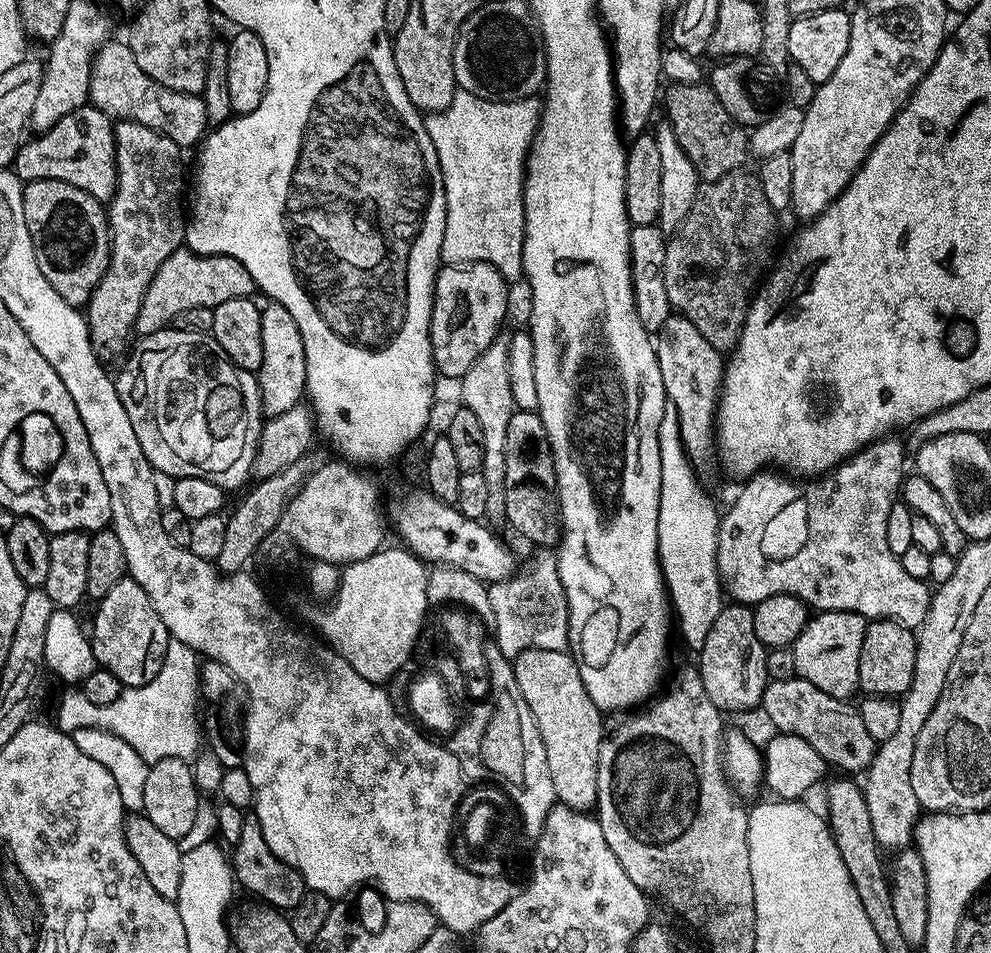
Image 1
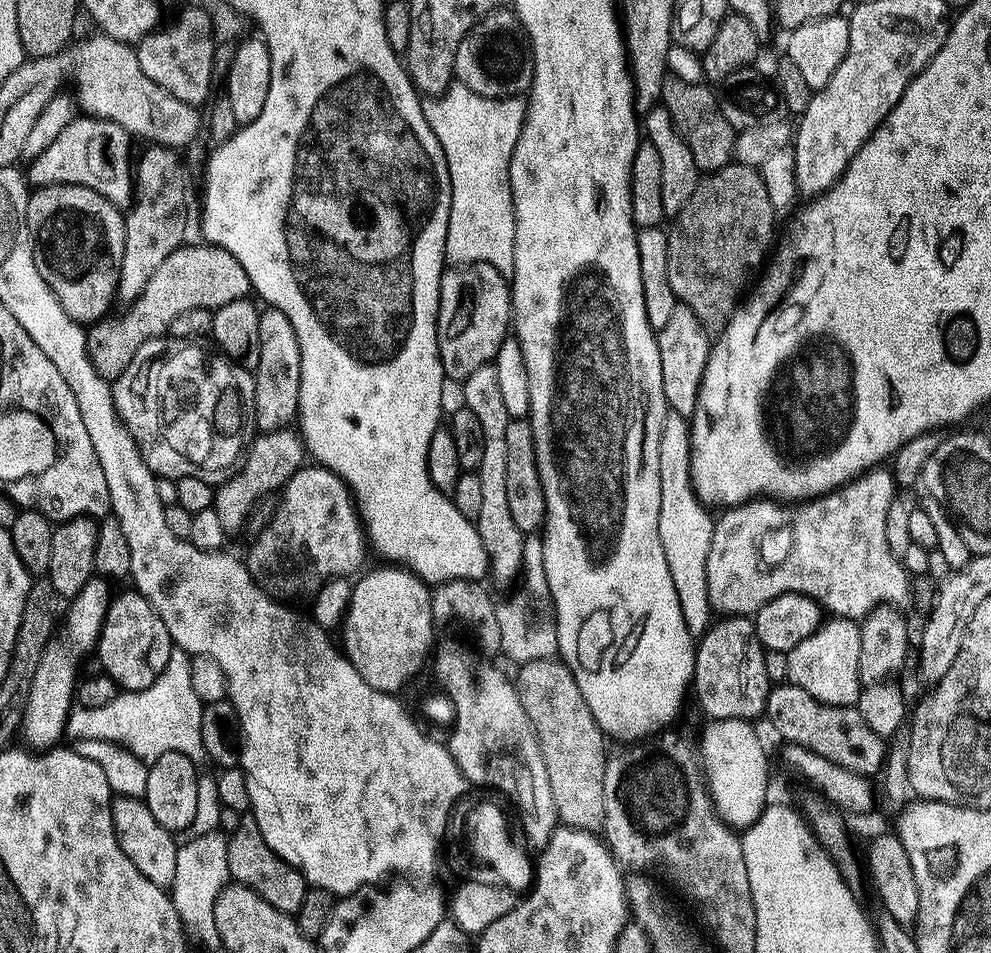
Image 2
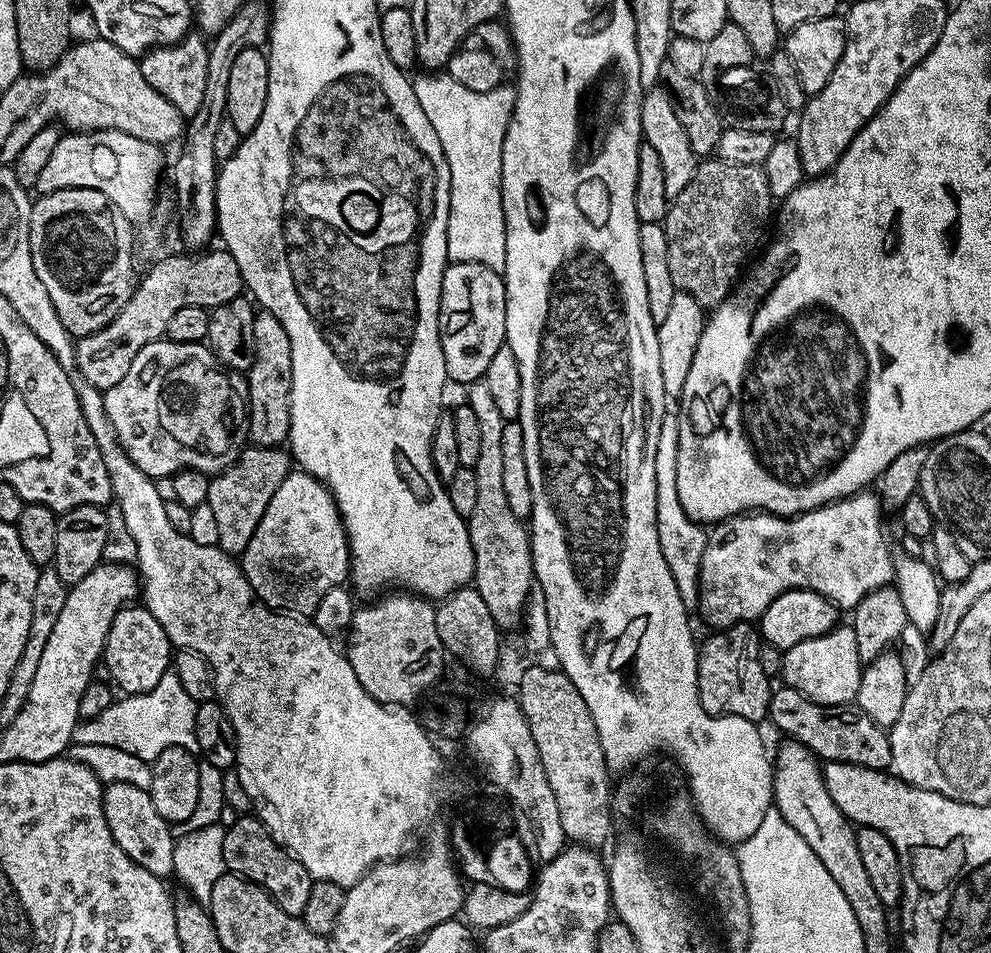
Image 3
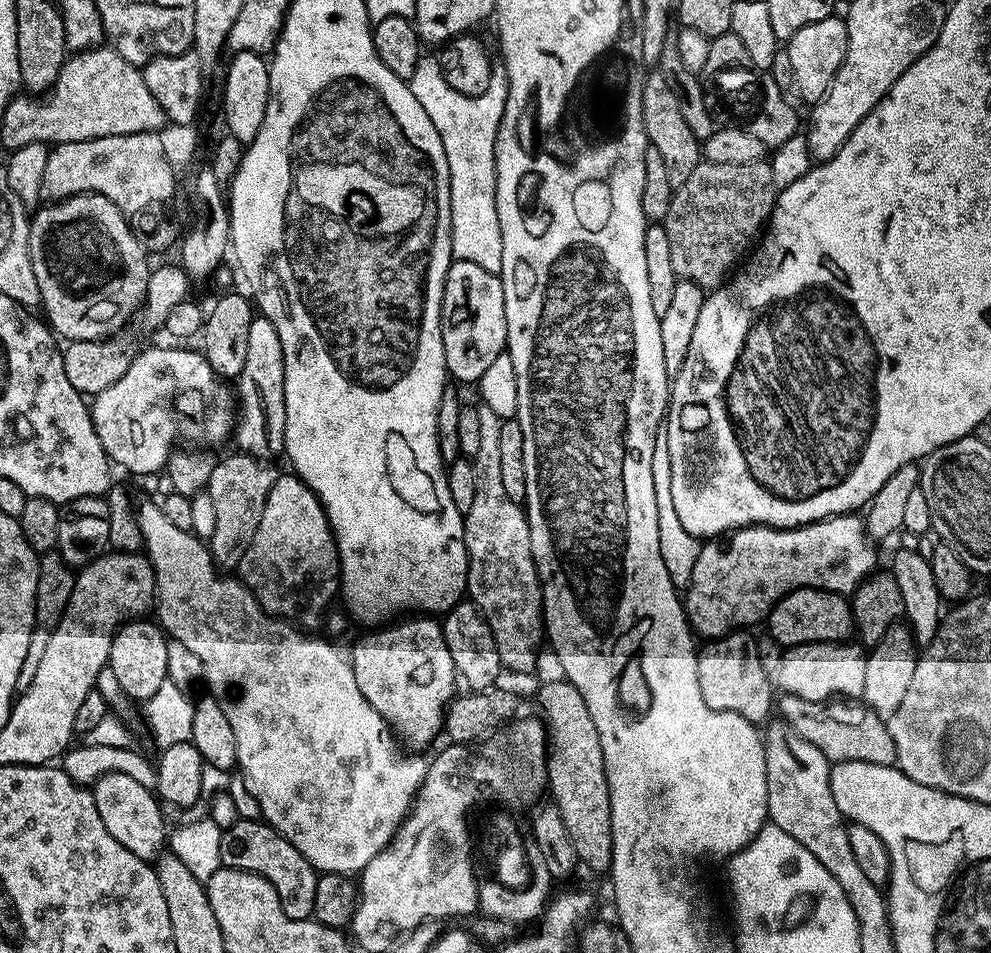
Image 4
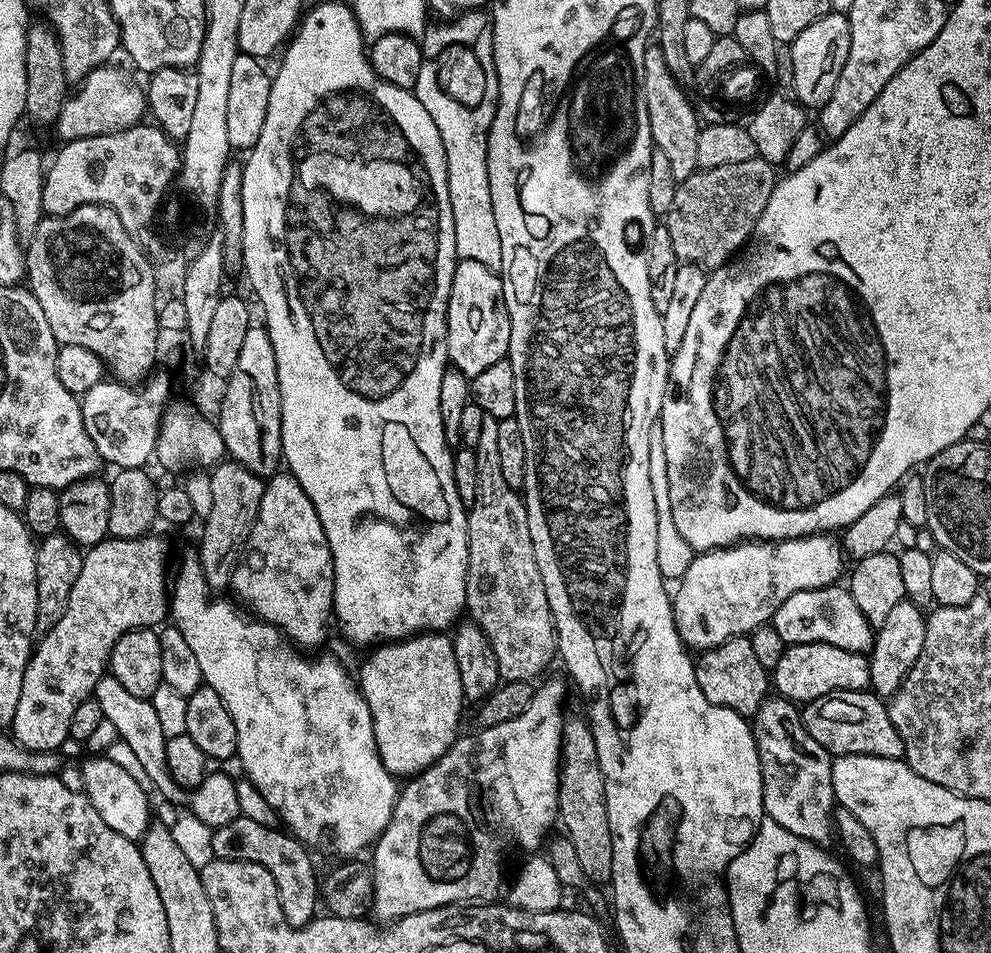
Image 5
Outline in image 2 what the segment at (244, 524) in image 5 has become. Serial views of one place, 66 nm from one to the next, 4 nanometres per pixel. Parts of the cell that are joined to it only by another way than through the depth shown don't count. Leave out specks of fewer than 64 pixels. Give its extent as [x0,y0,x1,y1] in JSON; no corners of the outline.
[214,427,306,534]

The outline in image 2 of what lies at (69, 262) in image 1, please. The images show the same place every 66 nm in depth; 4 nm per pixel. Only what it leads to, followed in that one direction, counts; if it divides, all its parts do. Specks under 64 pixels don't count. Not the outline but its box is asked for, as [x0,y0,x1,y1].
[28,184,126,326]

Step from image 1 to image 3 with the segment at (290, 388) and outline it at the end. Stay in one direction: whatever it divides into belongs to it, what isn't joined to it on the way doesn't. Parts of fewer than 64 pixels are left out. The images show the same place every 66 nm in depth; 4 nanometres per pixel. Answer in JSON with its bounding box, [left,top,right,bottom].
[246,310,290,448]

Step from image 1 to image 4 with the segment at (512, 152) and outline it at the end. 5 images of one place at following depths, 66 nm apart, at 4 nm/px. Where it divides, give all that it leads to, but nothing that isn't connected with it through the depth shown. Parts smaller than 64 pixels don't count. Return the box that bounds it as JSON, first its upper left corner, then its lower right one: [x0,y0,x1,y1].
[408,55,508,275]

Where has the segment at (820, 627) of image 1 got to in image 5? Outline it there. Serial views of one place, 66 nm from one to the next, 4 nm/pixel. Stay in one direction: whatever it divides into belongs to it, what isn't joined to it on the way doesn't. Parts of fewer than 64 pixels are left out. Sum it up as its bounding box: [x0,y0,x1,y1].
[770,644,872,702]

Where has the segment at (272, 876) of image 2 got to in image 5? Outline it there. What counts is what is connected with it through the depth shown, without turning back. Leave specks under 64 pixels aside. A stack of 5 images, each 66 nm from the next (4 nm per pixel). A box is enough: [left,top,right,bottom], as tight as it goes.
[212,815,318,928]

